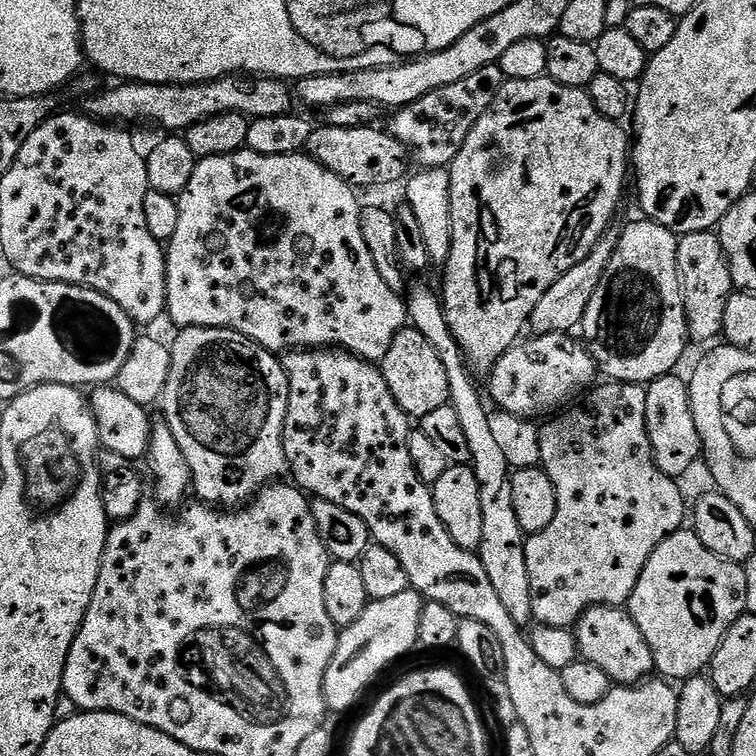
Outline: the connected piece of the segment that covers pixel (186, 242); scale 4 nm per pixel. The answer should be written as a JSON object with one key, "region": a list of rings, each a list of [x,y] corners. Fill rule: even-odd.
{"region":[[[241,150],[226,152],[223,156],[205,156],[197,159],[196,169],[190,174],[190,180],[180,191],[178,206],[178,230],[174,238],[167,241],[166,255],[166,316],[172,319],[177,329],[186,328],[228,328],[253,340],[267,352],[284,354],[289,350],[305,348],[327,348],[343,350],[359,356],[361,360],[380,362],[387,354],[394,338],[406,327],[408,310],[401,293],[390,290],[366,250],[366,241],[362,239],[360,226],[361,201],[356,201],[357,193],[338,174],[326,170],[307,154],[291,152],[288,156],[263,156],[257,152]]]}

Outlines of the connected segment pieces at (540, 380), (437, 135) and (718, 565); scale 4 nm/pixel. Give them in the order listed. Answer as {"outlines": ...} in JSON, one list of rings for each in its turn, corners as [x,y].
{"outlines":[[[[552,332],[530,338],[519,341],[504,354],[488,378],[490,394],[501,407],[499,409],[523,420],[561,409],[574,398],[572,396],[582,389],[585,391],[595,381],[596,375],[596,367],[587,347],[581,341],[576,342],[571,335]]],[[[499,64],[482,66],[482,70],[474,70],[474,74],[462,78],[462,82],[450,82],[450,86],[442,86],[404,108],[395,109],[391,113],[392,136],[410,150],[420,168],[448,168],[466,140],[466,134],[494,102],[504,83],[506,77]]],[[[681,530],[666,537],[654,554],[650,554],[638,578],[638,586],[634,586],[634,594],[628,599],[626,611],[634,618],[638,630],[642,630],[650,654],[654,654],[655,671],[669,682],[683,682],[691,676],[701,675],[711,665],[722,638],[726,638],[726,630],[748,612],[746,574],[733,560],[724,560],[706,550],[695,532]]]]}

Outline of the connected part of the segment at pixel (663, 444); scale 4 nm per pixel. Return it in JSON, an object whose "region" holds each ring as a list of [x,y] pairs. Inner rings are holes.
{"region":[[[669,374],[652,381],[646,387],[646,430],[652,447],[652,457],[662,474],[681,478],[702,456],[698,426],[690,406],[688,380],[680,374]]]}

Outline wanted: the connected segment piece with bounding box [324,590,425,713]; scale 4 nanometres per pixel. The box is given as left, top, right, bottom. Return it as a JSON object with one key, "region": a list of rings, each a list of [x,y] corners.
{"region":[[[411,590],[394,594],[394,598],[374,600],[362,610],[358,622],[339,633],[334,658],[330,658],[324,679],[324,702],[329,713],[350,711],[359,702],[360,692],[366,691],[379,678],[387,664],[417,647],[418,618],[424,605],[420,593]]]}

